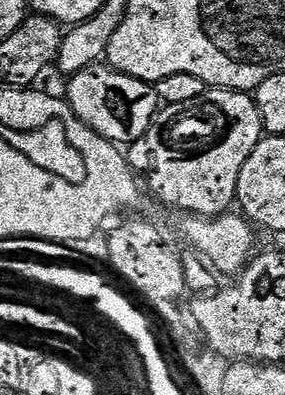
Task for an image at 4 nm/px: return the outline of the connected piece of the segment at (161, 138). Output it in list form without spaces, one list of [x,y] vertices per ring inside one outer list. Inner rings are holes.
[[[211,88],[202,98],[177,109],[164,105],[147,135],[134,139],[129,161],[140,175],[147,174],[152,190],[169,205],[181,206],[197,216],[218,216],[232,209],[241,168],[263,137],[262,112],[250,93]]]

